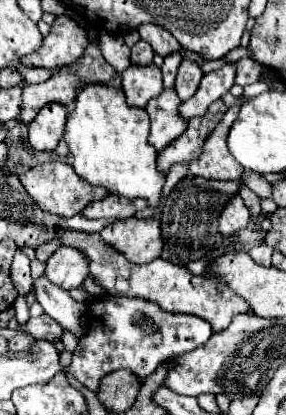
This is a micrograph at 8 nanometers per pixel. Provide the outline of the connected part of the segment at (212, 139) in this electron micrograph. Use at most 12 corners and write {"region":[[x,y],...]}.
{"region":[[245,97],[223,115],[205,141],[193,175],[221,181],[245,169],[227,149],[227,133]]}

